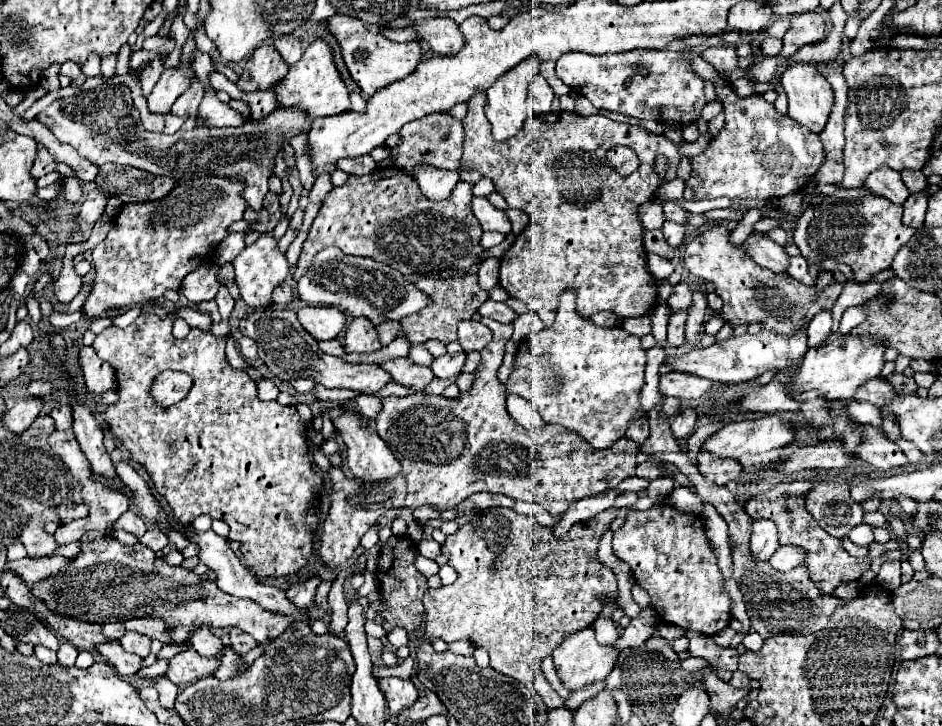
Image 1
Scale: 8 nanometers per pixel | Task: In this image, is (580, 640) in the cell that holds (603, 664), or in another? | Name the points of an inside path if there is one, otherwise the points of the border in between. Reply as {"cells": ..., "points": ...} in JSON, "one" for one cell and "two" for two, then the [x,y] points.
{"cells":"one","points":[[586,654]]}

